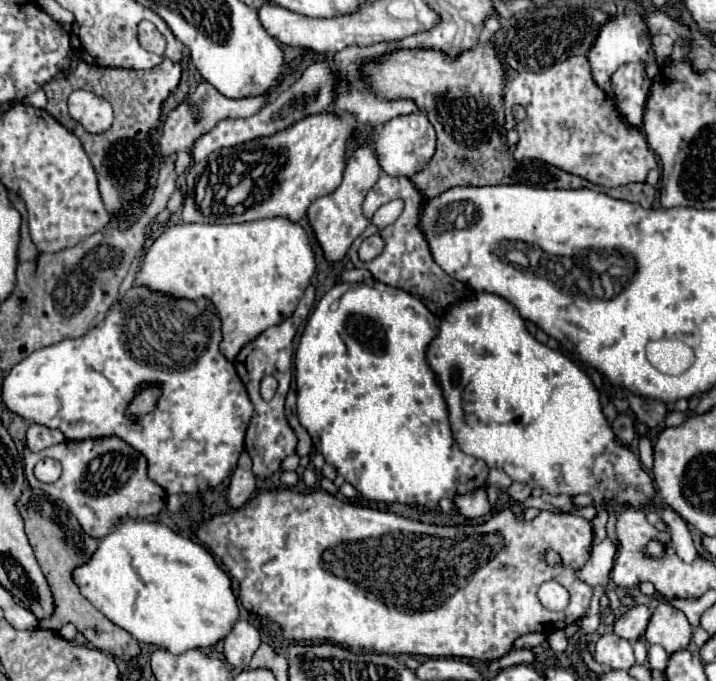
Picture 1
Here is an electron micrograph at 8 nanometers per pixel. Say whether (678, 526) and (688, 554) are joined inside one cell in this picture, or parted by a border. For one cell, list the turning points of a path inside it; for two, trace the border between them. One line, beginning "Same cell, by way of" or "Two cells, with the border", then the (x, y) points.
Same cell, by way of (681, 540)

